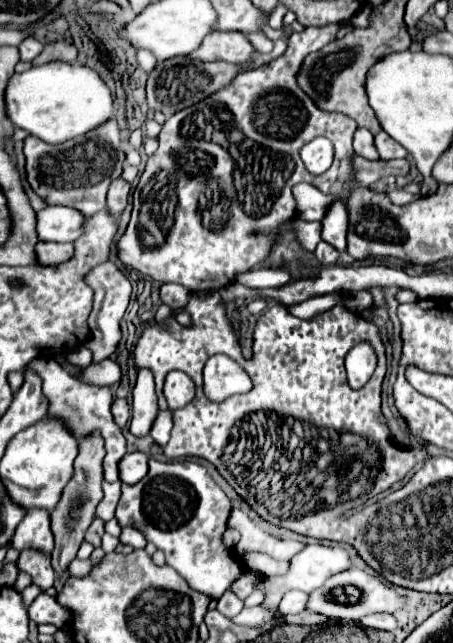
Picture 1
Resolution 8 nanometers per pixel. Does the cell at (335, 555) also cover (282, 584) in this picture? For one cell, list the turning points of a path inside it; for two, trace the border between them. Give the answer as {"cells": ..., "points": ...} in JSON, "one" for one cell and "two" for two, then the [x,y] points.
{"cells":"one","points":[[309,562]]}

